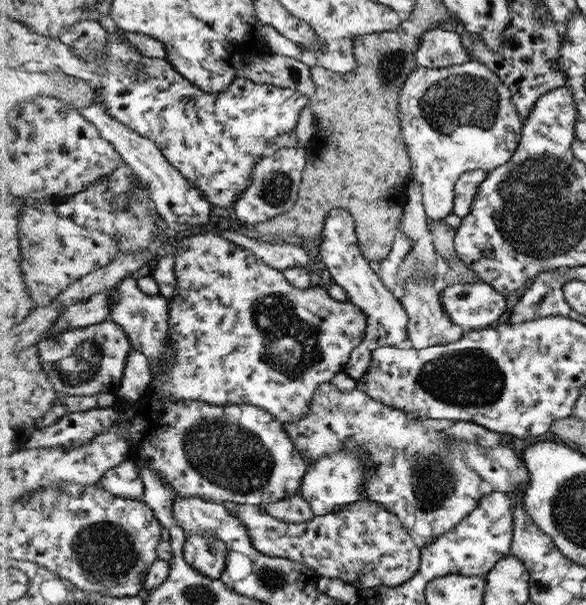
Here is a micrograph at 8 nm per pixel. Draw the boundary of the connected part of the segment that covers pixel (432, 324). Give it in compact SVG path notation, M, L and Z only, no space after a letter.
M416 276L407 283L405 294L401 297L404 308L410 316L410 339L413 348L424 349L430 346L441 346L457 342L465 334L465 331L449 316L442 307L441 292L444 283L439 276Z

